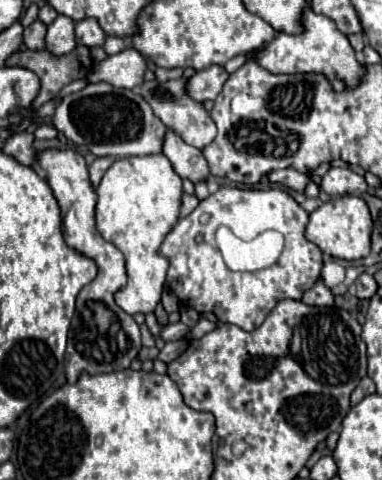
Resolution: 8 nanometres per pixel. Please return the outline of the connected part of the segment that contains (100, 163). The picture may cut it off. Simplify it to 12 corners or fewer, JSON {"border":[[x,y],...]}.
{"border":[[100,157],[90,165],[90,181],[94,187],[116,159]]}

